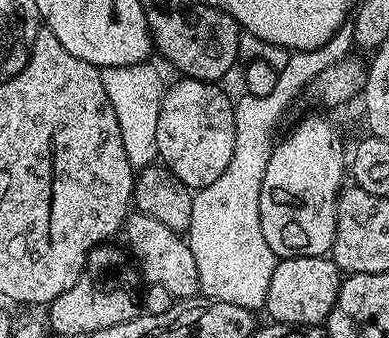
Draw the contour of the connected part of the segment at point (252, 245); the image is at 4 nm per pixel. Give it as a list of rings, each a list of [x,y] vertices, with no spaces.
[[[349,17],[322,48],[295,50],[286,66],[278,71],[277,85],[270,95],[242,93],[235,98],[234,155],[230,155],[226,171],[222,171],[214,183],[195,190],[192,218],[186,230],[186,240],[198,267],[200,293],[205,298],[234,303],[253,311],[264,309],[266,291],[270,289],[270,278],[274,276],[278,260],[276,253],[270,251],[270,243],[266,243],[266,235],[262,235],[260,226],[260,192],[266,163],[270,163],[274,148],[272,136],[282,115],[302,89],[306,89],[327,67],[344,61],[353,52],[353,37],[354,21]]]

